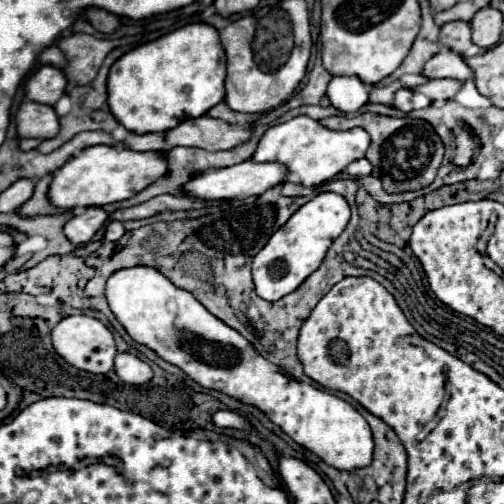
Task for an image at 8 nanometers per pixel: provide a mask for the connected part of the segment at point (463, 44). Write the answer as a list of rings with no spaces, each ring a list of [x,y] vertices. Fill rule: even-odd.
[[[447,22],[441,26],[441,46],[455,50],[463,56],[475,56],[481,54],[483,50],[471,42],[471,28],[467,22]]]

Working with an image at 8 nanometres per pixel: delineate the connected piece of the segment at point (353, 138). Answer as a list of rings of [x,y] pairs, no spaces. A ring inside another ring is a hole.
[[[295,116],[283,124],[271,126],[261,136],[259,146],[251,158],[253,162],[279,162],[287,168],[291,180],[299,182],[301,186],[319,186],[345,170],[347,164],[351,164],[353,160],[363,158],[369,144],[371,138],[363,128],[337,132],[321,126],[321,122],[309,116]]]

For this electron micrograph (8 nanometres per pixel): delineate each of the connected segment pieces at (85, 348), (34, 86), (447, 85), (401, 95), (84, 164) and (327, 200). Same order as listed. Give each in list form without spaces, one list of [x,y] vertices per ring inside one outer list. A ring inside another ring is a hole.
[[[67,316],[63,318],[53,330],[51,330],[51,340],[53,340],[53,348],[55,352],[69,362],[71,366],[91,372],[91,374],[107,374],[113,368],[113,358],[117,354],[115,348],[115,340],[111,330],[97,318],[93,316]]]
[[[39,66],[37,72],[25,82],[25,94],[29,100],[53,106],[65,92],[67,78],[63,70],[55,66]]]
[[[447,78],[447,80],[427,80],[425,84],[419,84],[415,90],[431,100],[449,100],[457,94],[461,86],[463,82],[453,82]]]
[[[401,88],[395,92],[395,104],[393,106],[403,110],[403,112],[411,112],[413,110],[411,100],[413,100],[413,92],[409,88]]]
[[[89,146],[53,174],[49,198],[55,206],[67,210],[77,206],[103,206],[111,202],[121,202],[141,192],[157,178],[165,176],[167,170],[169,166],[165,152],[133,152],[127,148],[119,150],[117,146]]]
[[[321,192],[307,204],[303,204],[253,258],[251,274],[255,282],[255,292],[263,300],[275,302],[299,288],[299,284],[321,266],[325,252],[329,250],[333,240],[345,230],[349,216],[351,212],[347,200],[335,192]]]

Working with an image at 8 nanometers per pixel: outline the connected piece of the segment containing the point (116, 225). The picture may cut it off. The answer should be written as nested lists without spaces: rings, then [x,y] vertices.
[[[111,220],[105,228],[105,240],[119,240],[123,234],[125,234],[125,228],[117,220]]]

